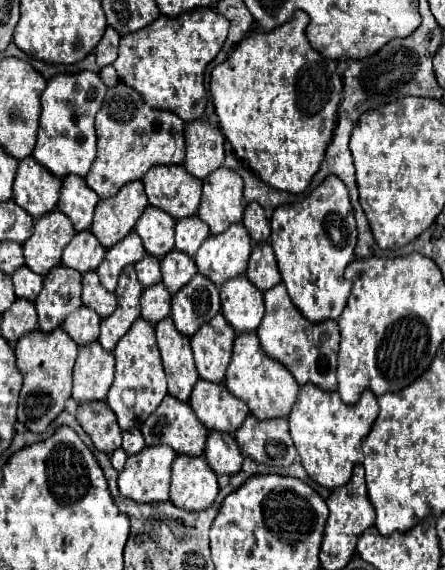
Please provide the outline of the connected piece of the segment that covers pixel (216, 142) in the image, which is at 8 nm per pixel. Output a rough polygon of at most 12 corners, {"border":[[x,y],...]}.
{"border":[[200,118],[186,124],[184,168],[206,178],[224,164],[224,134]]}

